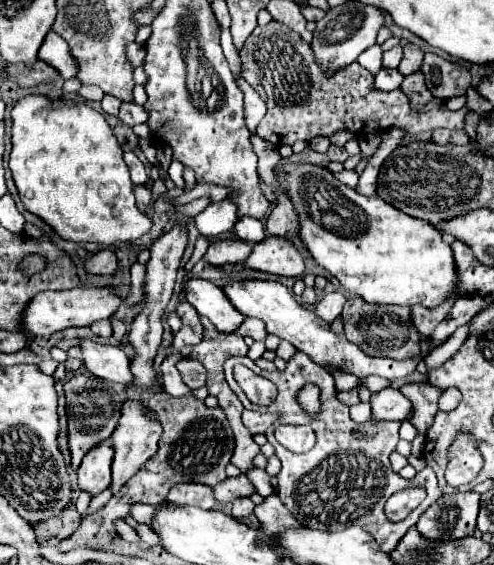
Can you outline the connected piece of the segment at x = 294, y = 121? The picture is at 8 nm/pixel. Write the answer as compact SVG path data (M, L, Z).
M272 20L266 26L256 26L240 50L240 60L242 78L268 106L256 134L274 146L292 146L296 140L308 142L316 136L330 136L340 130L348 130L356 136L368 136L388 128L400 128L410 134L434 128L464 128L468 108L460 108L458 112L446 108L434 108L428 112L412 110L410 98L400 88L392 92L376 90L374 76L356 62L346 68L338 68L332 76L326 76L322 66L316 62L310 44L278 20Z

